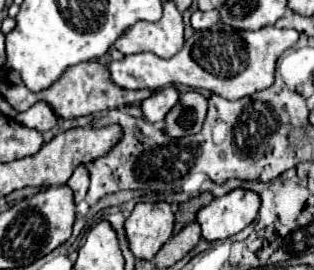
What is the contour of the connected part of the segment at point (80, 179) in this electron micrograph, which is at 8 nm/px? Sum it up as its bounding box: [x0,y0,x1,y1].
[68,164,90,204]

